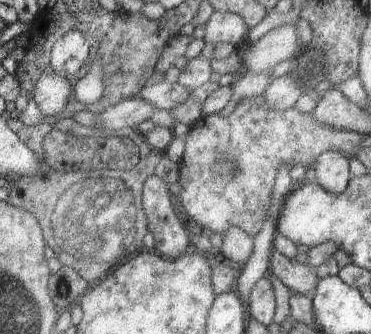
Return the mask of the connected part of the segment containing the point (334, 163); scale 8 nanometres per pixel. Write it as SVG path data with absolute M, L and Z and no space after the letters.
M328 151L320 155L314 169L315 182L328 192L336 194L344 192L354 177L349 156L340 151Z

